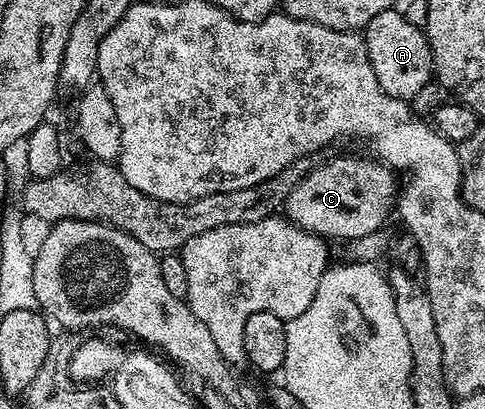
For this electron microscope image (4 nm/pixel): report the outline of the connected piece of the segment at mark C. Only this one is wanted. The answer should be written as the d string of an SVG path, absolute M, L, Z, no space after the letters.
M334 157L331 161L323 160L317 169L313 169L304 179L300 179L300 183L296 183L284 206L285 216L293 225L299 225L304 231L327 239L342 237L343 242L360 239L360 235L372 235L372 231L383 228L387 224L386 216L395 208L400 185L397 180L394 182L396 173L389 165L383 165L377 159L369 160L361 161L358 157Z

